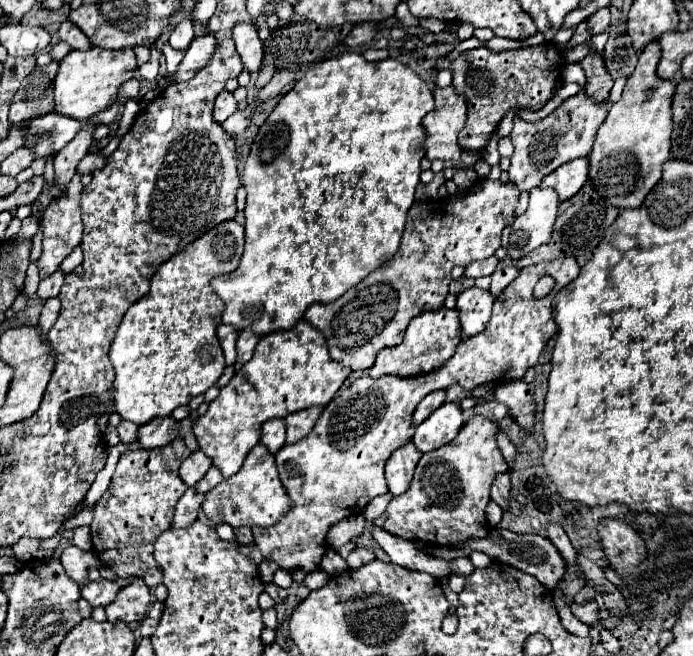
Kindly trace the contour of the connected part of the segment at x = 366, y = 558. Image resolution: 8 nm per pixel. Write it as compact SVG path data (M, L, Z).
M362 547L352 549L350 555L348 555L348 559L346 559L348 569L358 569L358 567L370 563L370 561L374 561L374 553L372 553L372 549L362 549Z

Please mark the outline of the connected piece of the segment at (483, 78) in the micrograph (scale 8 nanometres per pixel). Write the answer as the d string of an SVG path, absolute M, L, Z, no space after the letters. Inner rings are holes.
M544 41L534 47L522 47L512 51L490 51L490 49L472 49L458 55L450 61L448 57L436 59L436 69L450 69L454 79L452 87L468 103L468 119L462 131L458 133L458 145L462 149L482 151L488 143L490 133L494 133L500 119L508 113L510 107L538 111L552 97L554 85L562 73L564 59L562 51Z

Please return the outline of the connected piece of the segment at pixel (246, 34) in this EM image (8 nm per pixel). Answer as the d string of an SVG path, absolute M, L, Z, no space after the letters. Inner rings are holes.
M238 23L234 27L232 37L234 37L236 49L238 49L238 55L242 57L244 67L250 73L260 71L262 69L262 59L264 59L264 45L262 45L262 41L258 37L258 31L252 25Z

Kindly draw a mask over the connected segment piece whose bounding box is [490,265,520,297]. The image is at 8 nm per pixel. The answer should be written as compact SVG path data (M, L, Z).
M512 265L494 271L494 273L492 273L492 285L490 285L492 297L498 297L498 293L500 293L506 285L510 285L510 283L518 277L518 273L520 273L520 271L518 271L516 267L512 267Z

